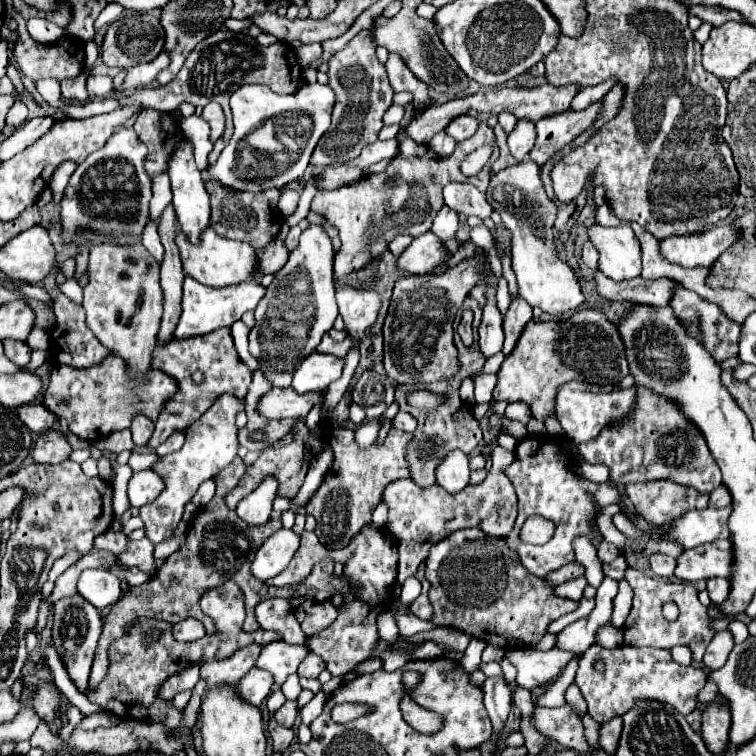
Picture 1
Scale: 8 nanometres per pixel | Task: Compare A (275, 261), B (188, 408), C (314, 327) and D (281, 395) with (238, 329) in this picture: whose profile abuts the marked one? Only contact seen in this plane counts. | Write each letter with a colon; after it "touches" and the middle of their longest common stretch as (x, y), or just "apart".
A: apart
B: touches (238, 353)
C: touches (251, 352)
D: apart

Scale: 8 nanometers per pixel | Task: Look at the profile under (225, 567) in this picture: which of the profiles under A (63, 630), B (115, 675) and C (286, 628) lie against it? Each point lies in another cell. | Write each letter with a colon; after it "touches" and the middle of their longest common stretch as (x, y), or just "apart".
A: touches (94, 654)
B: touches (120, 637)
C: touches (256, 605)

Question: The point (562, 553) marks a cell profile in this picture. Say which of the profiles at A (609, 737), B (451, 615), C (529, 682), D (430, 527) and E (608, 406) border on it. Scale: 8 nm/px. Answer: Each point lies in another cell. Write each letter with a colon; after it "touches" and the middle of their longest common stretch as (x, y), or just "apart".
A: apart
B: touches (520, 560)
C: apart
D: touches (512, 490)
E: touches (569, 439)

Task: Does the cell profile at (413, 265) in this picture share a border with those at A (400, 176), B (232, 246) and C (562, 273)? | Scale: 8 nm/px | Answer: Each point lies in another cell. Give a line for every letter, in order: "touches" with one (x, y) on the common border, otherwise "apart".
A: touches (421, 234)
B: apart
C: apart

